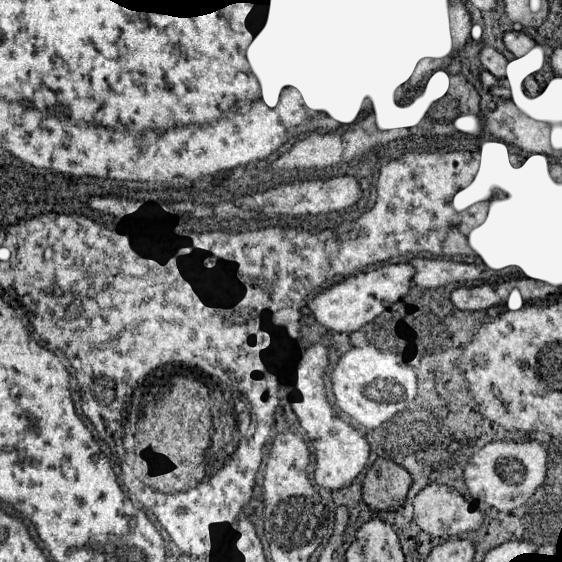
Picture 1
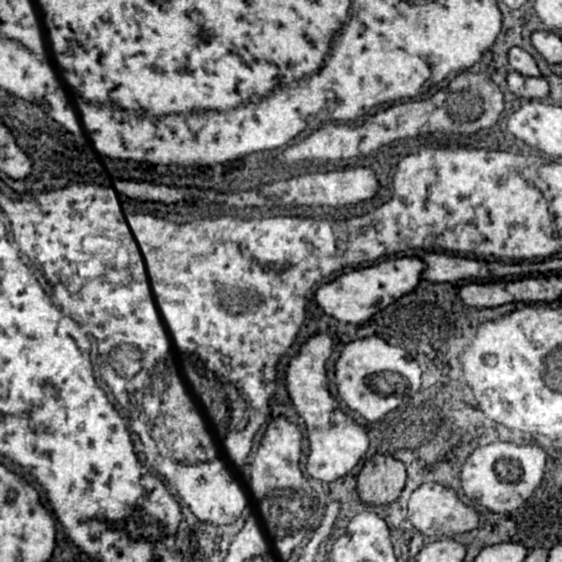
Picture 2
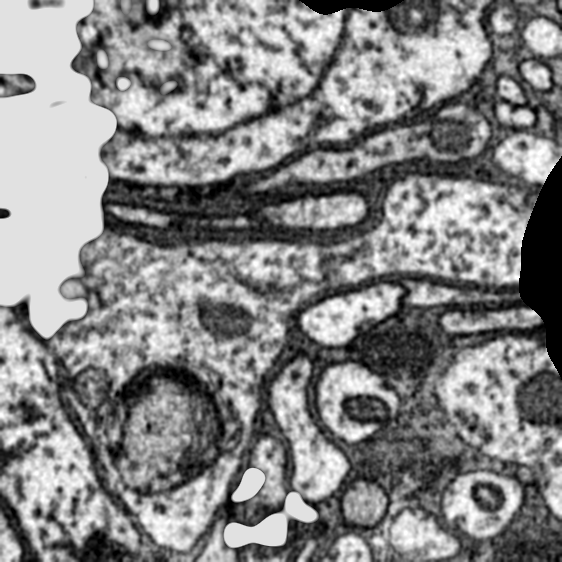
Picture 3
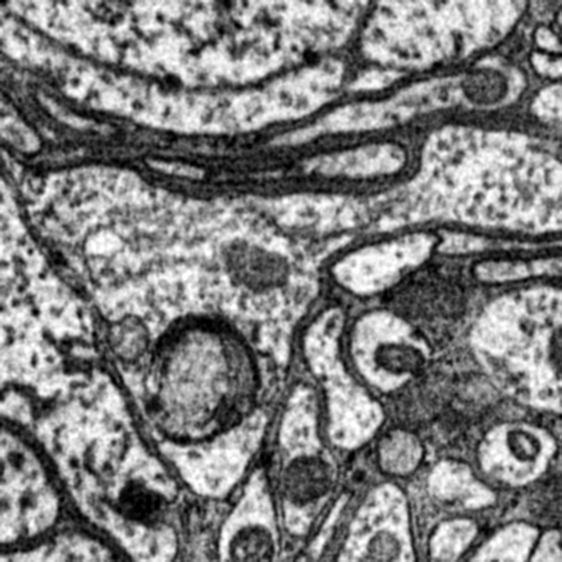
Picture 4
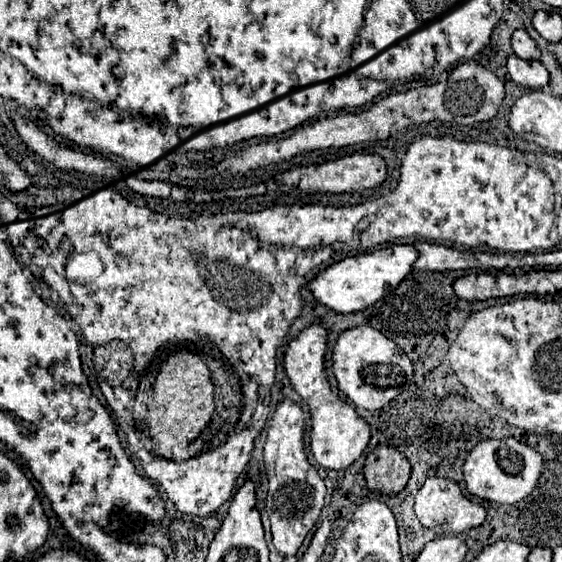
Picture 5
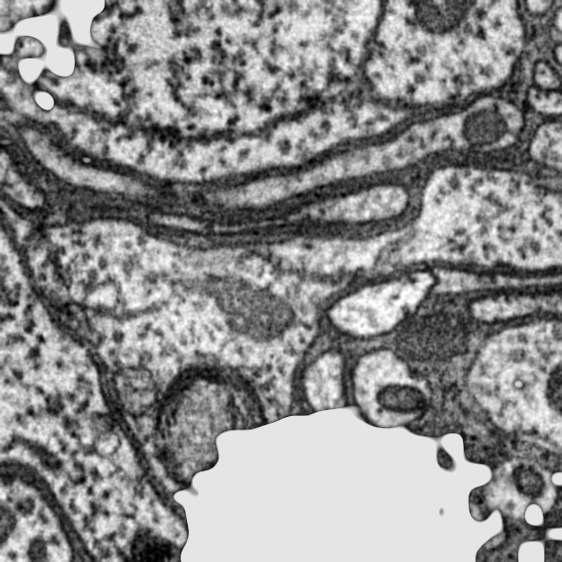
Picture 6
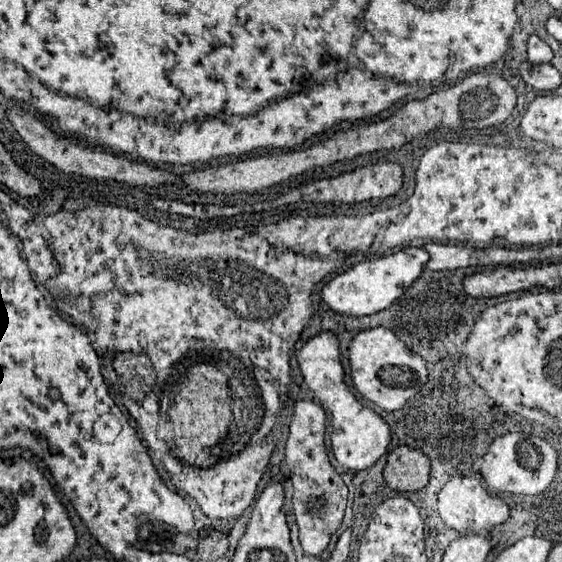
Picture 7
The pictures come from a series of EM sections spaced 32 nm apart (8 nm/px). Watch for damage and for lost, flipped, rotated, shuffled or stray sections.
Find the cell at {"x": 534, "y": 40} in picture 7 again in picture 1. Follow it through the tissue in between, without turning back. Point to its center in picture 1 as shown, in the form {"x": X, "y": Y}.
{"x": 493, "y": 61}

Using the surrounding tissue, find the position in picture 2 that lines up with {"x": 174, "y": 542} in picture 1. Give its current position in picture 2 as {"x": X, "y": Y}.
{"x": 190, "y": 514}

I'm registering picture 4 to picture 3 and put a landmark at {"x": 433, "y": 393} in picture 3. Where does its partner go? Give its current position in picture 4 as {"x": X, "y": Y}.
{"x": 469, "y": 343}

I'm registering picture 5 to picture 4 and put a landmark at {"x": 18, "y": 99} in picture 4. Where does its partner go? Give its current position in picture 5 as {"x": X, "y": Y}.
{"x": 3, "y": 135}

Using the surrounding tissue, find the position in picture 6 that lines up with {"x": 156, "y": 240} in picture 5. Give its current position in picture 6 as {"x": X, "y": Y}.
{"x": 176, "y": 268}

